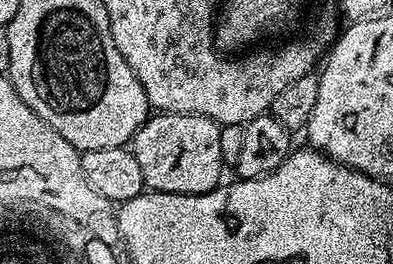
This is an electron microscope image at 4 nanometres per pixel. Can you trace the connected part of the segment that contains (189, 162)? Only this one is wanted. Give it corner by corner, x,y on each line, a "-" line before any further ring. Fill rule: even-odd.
156,113
140,126
134,133
130,149
134,153
134,161
142,168
144,186
148,191
161,191
162,193
178,193
179,195
201,195
207,191
221,186
220,174
226,171
222,161
222,149
218,142
221,124
210,117
201,115
169,115

